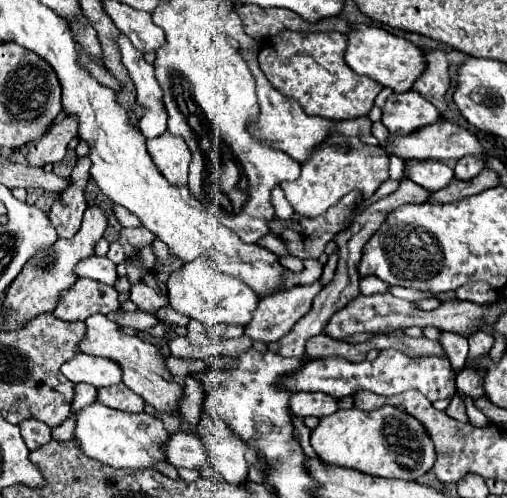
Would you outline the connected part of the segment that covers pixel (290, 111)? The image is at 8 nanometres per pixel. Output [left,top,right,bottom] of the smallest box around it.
[242,49,372,163]

